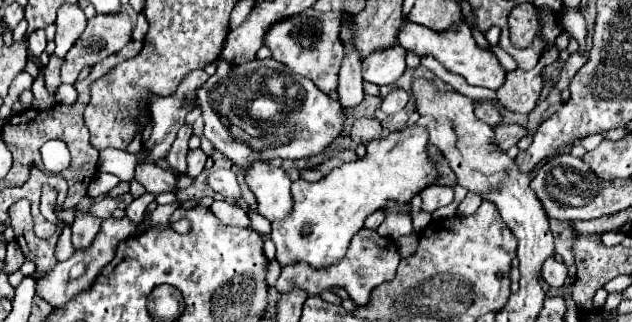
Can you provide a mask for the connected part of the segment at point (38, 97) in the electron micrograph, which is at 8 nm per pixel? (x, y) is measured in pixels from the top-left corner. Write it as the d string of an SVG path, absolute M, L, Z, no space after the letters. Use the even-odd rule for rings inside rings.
M32 58L31 59L37 66L39 66L39 76L37 76L37 79L34 80L32 85L32 92L34 95L34 99L32 101L32 108L38 109L38 110L47 110L51 107L53 107L56 104L55 96L54 94L50 94L45 86L44 82L44 67L41 64L41 61L39 58Z

